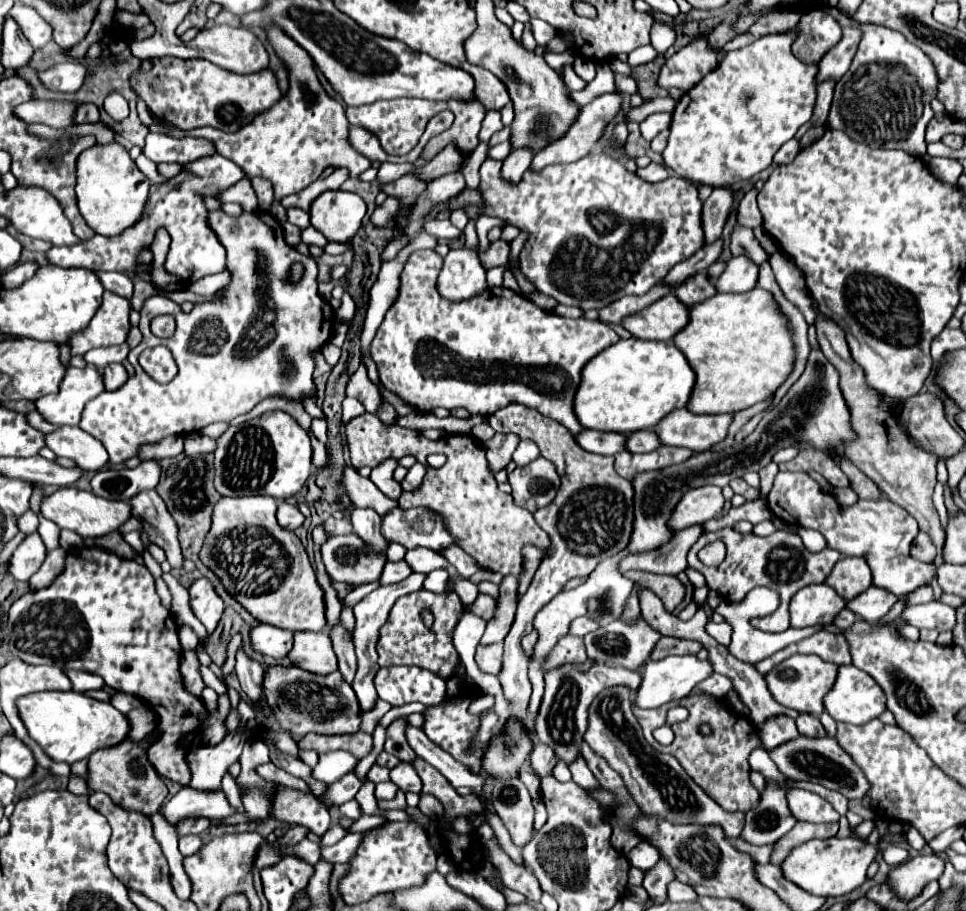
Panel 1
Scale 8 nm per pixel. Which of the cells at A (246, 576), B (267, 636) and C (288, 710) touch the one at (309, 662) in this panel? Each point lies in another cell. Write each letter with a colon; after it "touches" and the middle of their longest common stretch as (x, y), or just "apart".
A: touches (308, 630)
B: touches (292, 643)
C: touches (312, 671)

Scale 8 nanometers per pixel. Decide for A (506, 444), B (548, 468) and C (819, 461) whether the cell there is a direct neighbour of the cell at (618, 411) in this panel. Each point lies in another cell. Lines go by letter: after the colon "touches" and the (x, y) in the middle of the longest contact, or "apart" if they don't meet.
A: apart
B: apart
C: apart

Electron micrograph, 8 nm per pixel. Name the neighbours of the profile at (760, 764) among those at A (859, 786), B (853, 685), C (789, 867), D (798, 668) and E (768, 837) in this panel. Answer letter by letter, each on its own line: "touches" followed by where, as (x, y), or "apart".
A: touches (776, 765)
B: apart
C: apart
D: apart
E: touches (776, 783)

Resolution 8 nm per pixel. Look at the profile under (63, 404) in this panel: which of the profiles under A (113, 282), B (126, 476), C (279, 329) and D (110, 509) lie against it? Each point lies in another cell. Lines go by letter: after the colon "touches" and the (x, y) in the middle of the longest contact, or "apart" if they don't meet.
A: apart
B: apart
C: touches (86, 403)
D: apart

